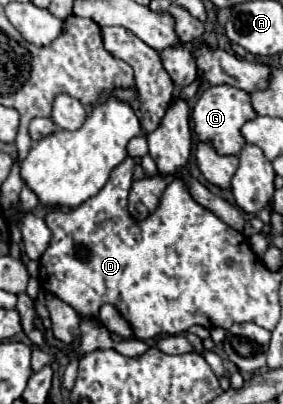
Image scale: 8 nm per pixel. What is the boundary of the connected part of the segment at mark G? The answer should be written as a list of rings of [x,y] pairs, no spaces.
[[[213,85],[209,89],[205,89],[199,97],[199,101],[193,107],[193,131],[197,133],[197,137],[201,141],[211,141],[213,147],[217,149],[217,153],[221,155],[239,155],[241,147],[245,145],[245,137],[241,135],[241,127],[255,119],[257,113],[251,105],[251,95],[239,87],[233,85]]]

